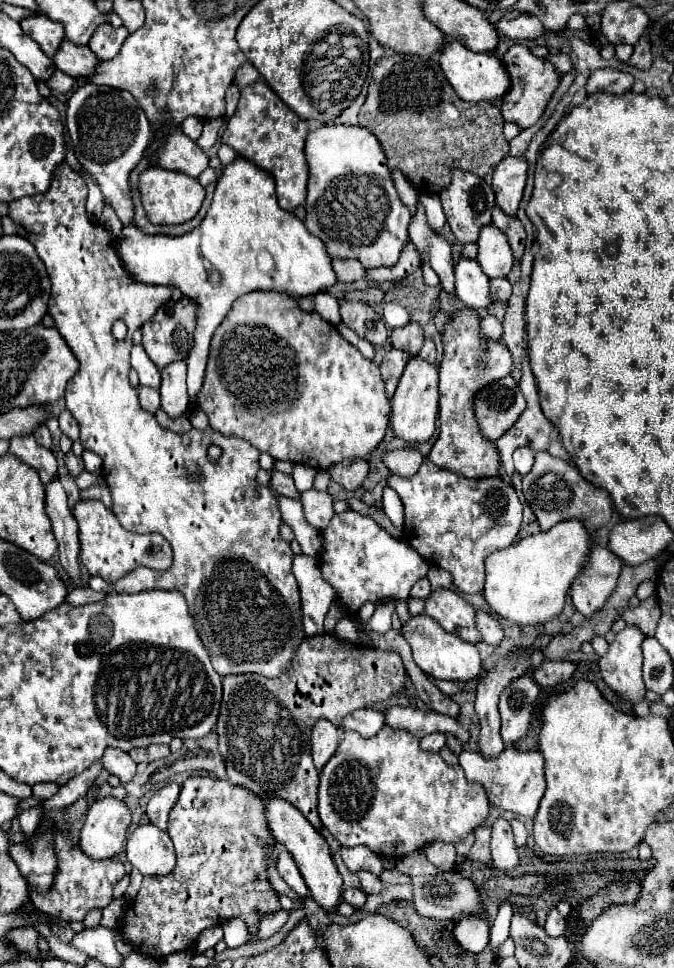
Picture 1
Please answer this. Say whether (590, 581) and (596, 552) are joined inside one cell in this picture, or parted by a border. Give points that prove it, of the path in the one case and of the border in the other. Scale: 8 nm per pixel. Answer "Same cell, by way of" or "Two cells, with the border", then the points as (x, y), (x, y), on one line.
Same cell, by way of (596, 568)

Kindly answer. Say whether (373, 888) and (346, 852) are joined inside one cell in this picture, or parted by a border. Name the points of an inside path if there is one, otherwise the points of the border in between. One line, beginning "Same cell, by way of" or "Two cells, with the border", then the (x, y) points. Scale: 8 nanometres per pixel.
Two cells, with the border (356, 873), (359, 871), (370, 871), (371, 873), (374, 873), (375, 875), (379, 876)

